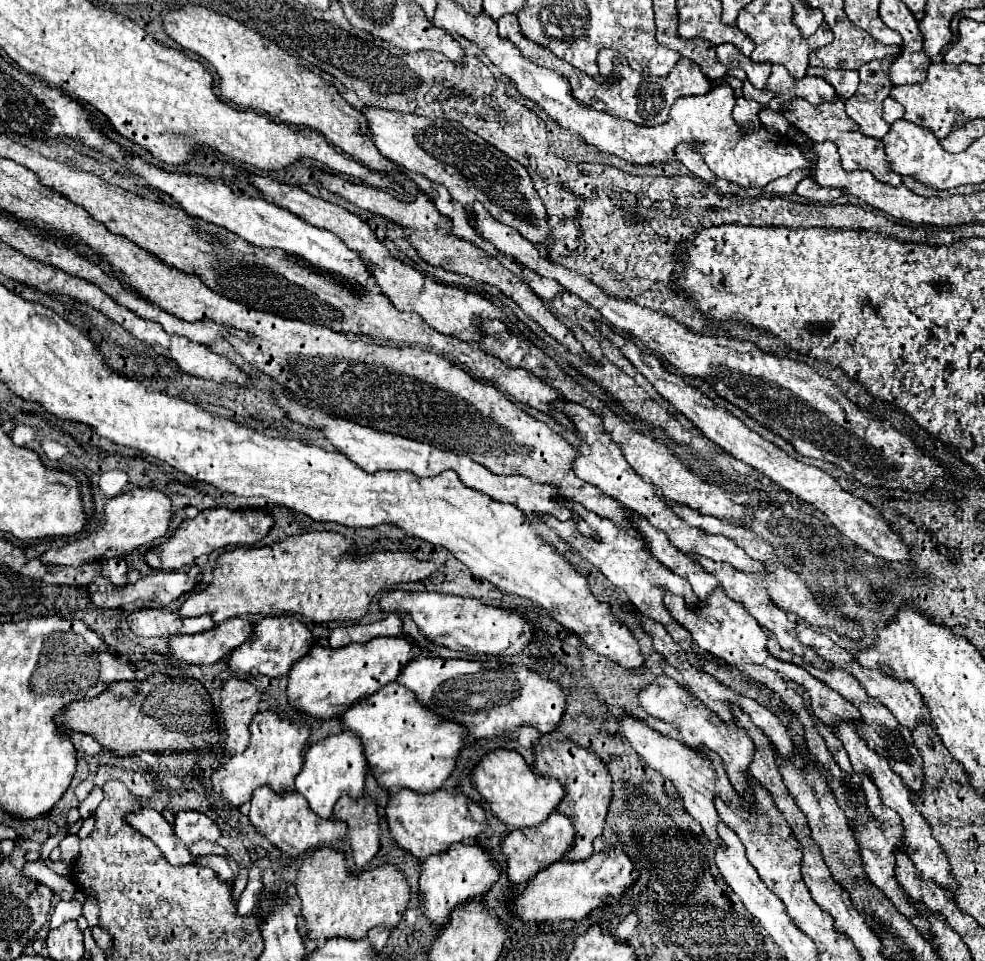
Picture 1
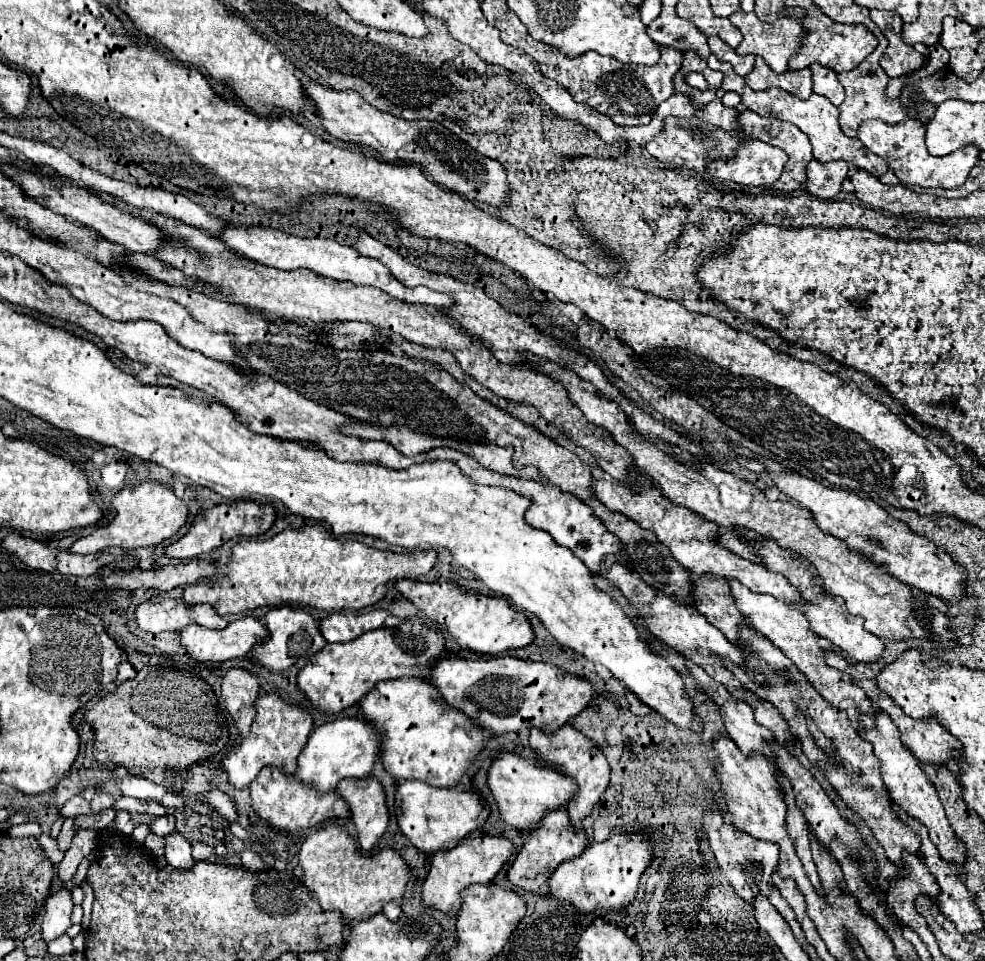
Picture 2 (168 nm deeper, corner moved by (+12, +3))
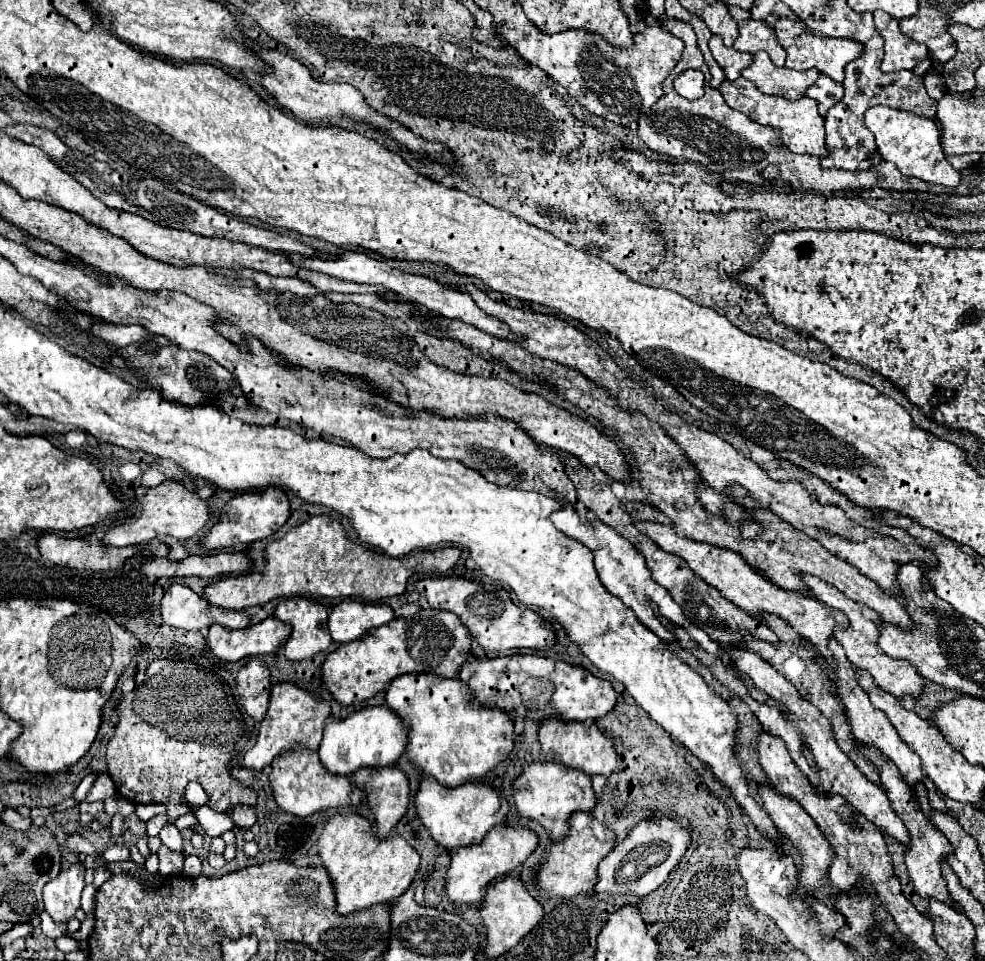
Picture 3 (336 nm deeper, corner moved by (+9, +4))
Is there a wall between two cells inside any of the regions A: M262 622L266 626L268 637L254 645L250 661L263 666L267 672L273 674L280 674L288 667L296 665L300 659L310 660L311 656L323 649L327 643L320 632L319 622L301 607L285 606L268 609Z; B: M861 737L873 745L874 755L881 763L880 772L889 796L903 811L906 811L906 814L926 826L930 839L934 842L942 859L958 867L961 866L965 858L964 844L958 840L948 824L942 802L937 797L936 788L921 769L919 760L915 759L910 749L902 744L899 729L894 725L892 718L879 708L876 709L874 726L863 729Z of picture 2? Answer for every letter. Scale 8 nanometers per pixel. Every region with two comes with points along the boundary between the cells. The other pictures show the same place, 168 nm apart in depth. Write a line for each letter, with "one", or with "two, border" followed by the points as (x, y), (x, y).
A: one
B: one

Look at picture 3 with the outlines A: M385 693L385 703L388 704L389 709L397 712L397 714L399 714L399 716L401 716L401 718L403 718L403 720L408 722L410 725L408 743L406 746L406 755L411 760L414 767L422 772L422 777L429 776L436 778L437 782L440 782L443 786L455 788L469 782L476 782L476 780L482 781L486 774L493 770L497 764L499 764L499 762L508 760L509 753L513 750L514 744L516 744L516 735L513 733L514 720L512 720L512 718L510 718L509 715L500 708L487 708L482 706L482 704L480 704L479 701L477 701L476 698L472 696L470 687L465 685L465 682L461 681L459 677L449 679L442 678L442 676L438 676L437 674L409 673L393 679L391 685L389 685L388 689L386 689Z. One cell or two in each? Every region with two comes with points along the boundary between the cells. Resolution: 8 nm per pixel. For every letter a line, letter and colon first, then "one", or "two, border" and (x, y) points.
A: one

